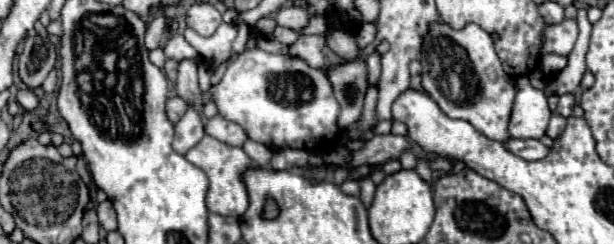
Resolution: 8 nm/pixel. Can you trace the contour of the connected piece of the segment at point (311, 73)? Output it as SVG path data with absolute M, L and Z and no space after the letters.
M260 48L242 52L230 66L226 68L222 80L210 88L212 100L218 104L220 116L230 122L240 124L248 138L254 142L262 142L270 148L320 148L328 142L328 138L336 138L338 134L338 114L340 106L332 94L332 86L322 70L310 68L304 60L296 56L270 54Z

